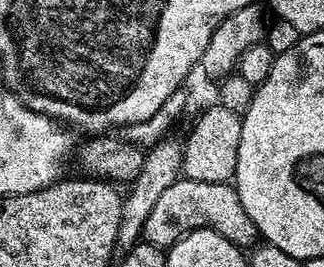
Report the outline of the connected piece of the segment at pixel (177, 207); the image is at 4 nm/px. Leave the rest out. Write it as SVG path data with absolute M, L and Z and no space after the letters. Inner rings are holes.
M185 177L177 178L157 198L152 213L144 221L141 238L152 245L168 249L177 239L183 239L188 233L200 229L220 233L243 249L253 248L260 239L252 217L244 213L244 205L240 205L237 190L230 183L192 181Z

